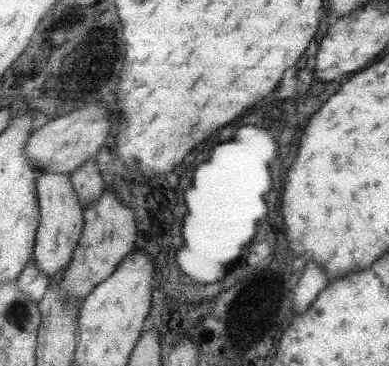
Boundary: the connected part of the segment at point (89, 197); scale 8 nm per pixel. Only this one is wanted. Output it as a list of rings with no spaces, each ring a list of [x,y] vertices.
[[[94,158],[84,162],[76,172],[71,174],[71,178],[85,209],[89,206],[89,203],[100,199],[105,191],[106,181],[100,173],[98,161]]]

